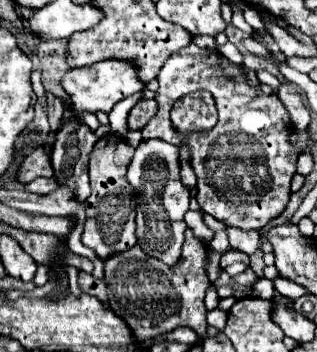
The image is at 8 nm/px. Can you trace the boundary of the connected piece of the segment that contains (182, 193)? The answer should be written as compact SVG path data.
M150 139L146 143L140 143L136 147L136 153L132 157L132 163L128 167L128 183L136 191L136 239L138 245L142 247L144 255L156 257L164 261L166 265L176 265L182 255L182 243L184 243L184 231L186 231L186 221L184 213L188 211L188 201L190 201L190 191L182 185L180 177L180 161L178 161L178 149L170 143L164 143L160 139Z

